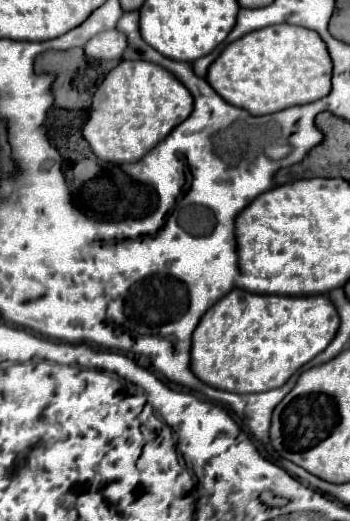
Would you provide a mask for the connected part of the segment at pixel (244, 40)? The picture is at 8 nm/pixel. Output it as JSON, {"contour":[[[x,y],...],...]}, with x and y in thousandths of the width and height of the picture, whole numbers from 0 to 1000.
{"contour":[[[789,46],[731,61],[691,69],[686,77],[651,84],[640,100],[617,111],[617,119],[594,131],[594,161],[663,203],[697,207],[726,223],[743,219],[783,219],[811,207],[846,200],[886,200],[943,180],[943,150],[949,150],[949,115],[931,96],[920,73],[874,54],[829,50],[829,46]]]}

